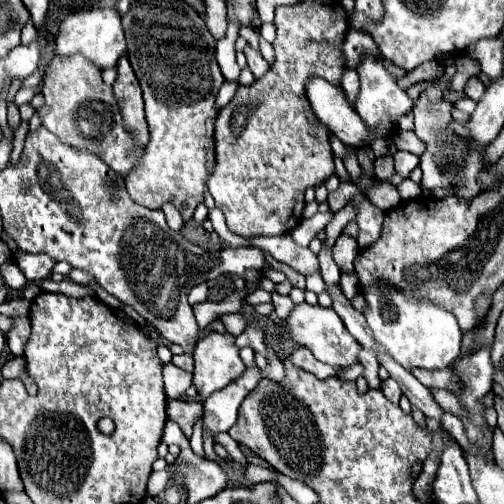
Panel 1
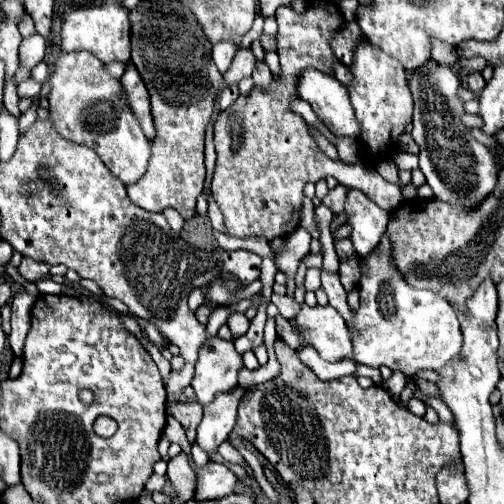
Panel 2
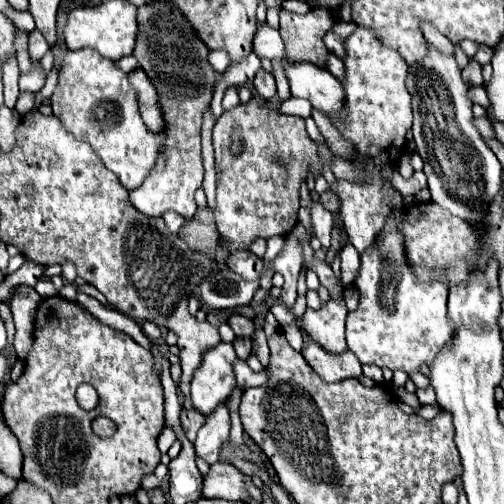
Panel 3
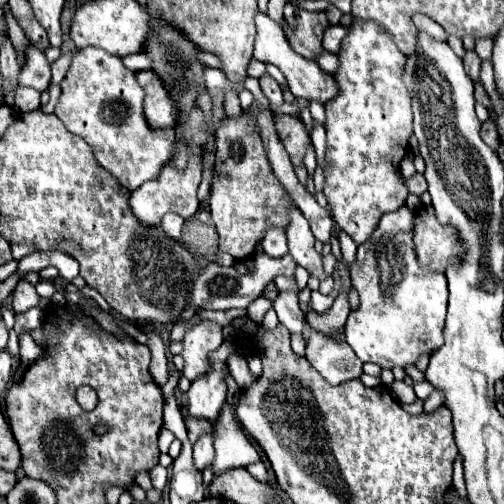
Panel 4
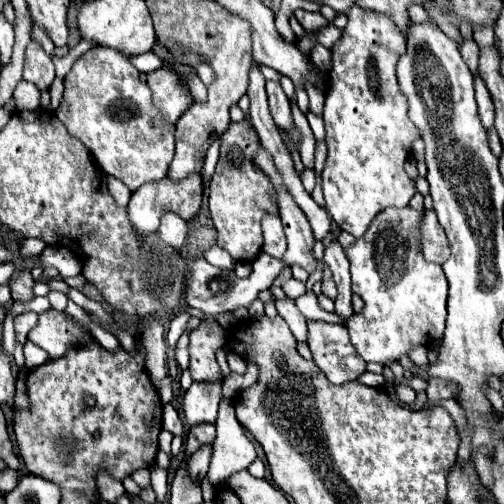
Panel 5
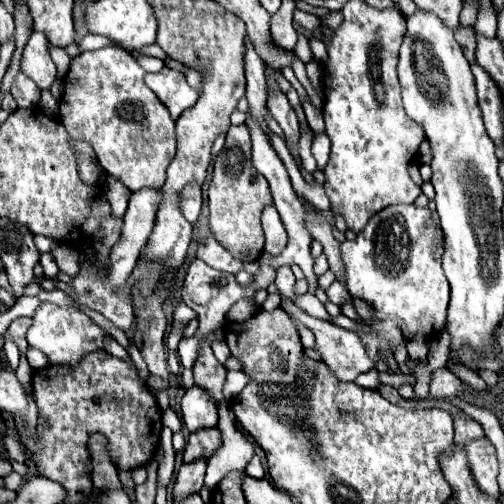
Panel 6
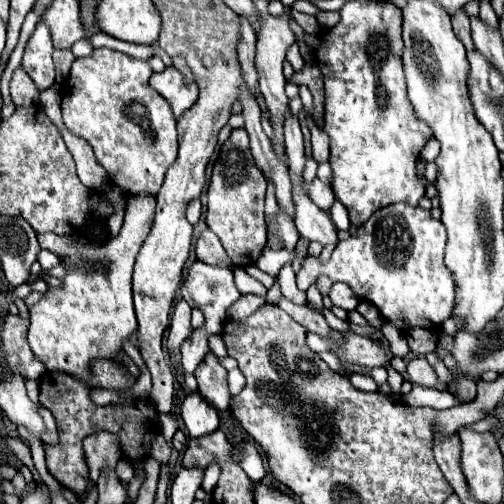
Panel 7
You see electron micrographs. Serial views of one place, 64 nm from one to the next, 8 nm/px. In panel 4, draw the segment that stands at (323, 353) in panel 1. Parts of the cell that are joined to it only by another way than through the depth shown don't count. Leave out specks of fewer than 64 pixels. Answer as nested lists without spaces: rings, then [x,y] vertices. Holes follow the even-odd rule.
[[[340,262],[340,274],[342,274],[342,290],[338,294],[338,298],[334,300],[334,304],[330,306],[330,310],[318,314],[318,312],[308,312],[306,314],[306,322],[310,324],[312,330],[320,332],[320,334],[334,334],[332,338],[338,340],[340,332],[344,330],[346,318],[350,314],[350,306],[348,306],[348,298],[346,292],[350,288],[350,274],[344,266],[344,262]]]

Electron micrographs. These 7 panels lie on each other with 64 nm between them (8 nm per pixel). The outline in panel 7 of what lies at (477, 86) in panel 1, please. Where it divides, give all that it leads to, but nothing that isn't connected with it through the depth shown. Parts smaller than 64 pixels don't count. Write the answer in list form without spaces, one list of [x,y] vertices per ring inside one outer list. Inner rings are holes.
[[[460,10],[456,16],[452,16],[452,26],[454,26],[454,34],[462,40],[462,44],[466,46],[466,52],[470,52],[474,48],[472,44],[472,36],[470,36],[470,20],[468,16]]]

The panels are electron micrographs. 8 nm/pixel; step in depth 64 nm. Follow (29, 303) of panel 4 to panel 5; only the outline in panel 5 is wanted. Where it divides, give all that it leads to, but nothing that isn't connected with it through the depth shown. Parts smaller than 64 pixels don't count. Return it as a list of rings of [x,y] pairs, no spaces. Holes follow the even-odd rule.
[[[24,270],[22,274],[18,274],[18,278],[12,280],[10,288],[12,288],[12,298],[14,298],[14,302],[26,304],[26,302],[34,300],[34,292],[32,292],[34,280],[32,280],[32,276],[30,276],[30,270]]]

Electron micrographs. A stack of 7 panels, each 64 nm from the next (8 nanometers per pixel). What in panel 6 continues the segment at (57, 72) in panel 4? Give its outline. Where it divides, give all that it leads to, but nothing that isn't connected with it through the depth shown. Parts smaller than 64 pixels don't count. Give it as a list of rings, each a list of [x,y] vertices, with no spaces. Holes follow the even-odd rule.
[[[86,34],[82,40],[80,40],[80,50],[96,50],[96,48],[102,48],[102,46],[114,46],[108,38],[102,38],[102,36],[92,36],[92,34]]]

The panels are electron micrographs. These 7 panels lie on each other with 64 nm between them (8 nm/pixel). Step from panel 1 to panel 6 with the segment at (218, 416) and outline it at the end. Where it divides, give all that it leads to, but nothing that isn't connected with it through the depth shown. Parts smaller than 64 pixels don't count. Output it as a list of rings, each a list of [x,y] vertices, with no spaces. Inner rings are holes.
[[[198,458],[190,464],[182,464],[174,482],[174,498],[182,500],[192,492],[198,492],[204,486],[204,472],[206,472],[206,460]]]

